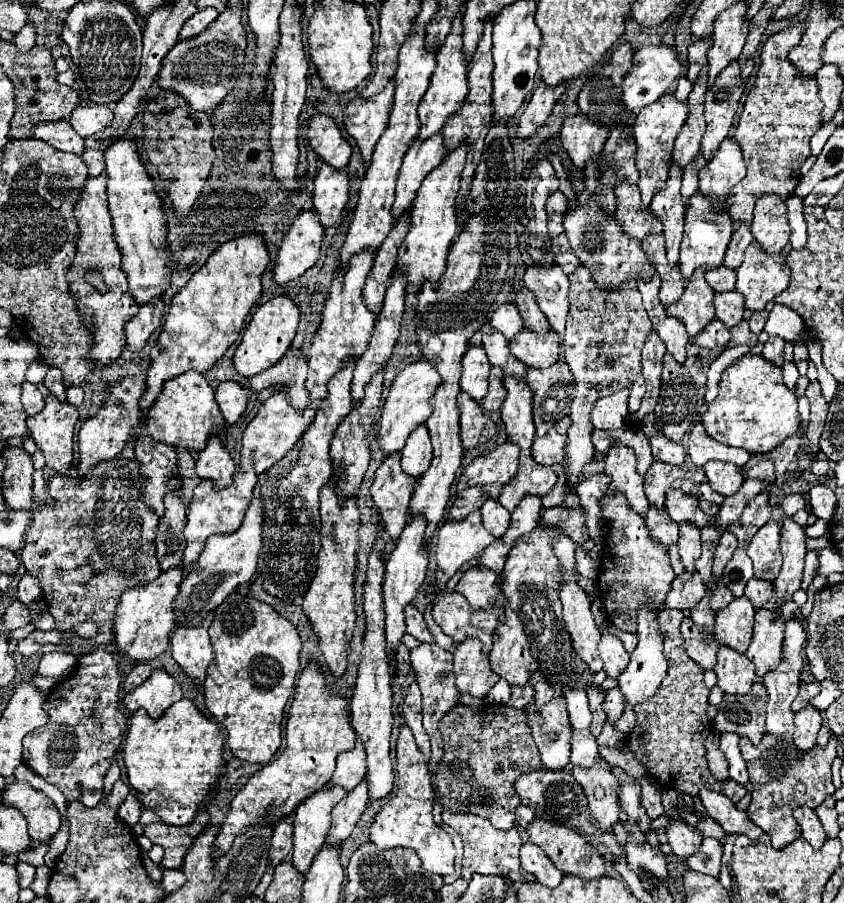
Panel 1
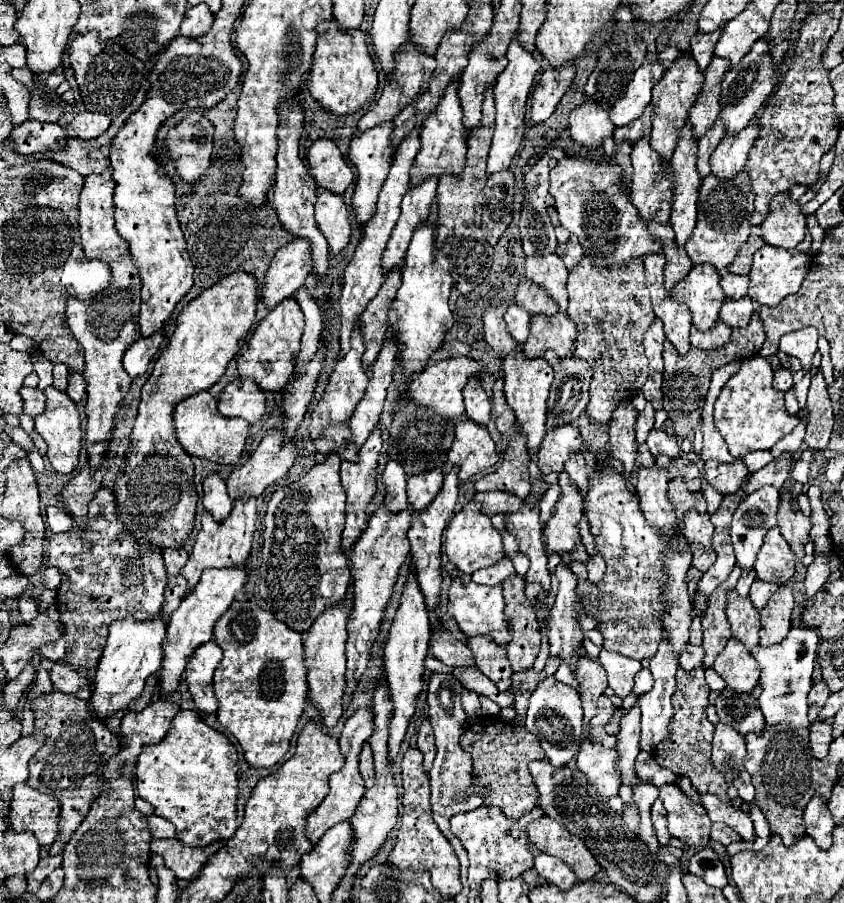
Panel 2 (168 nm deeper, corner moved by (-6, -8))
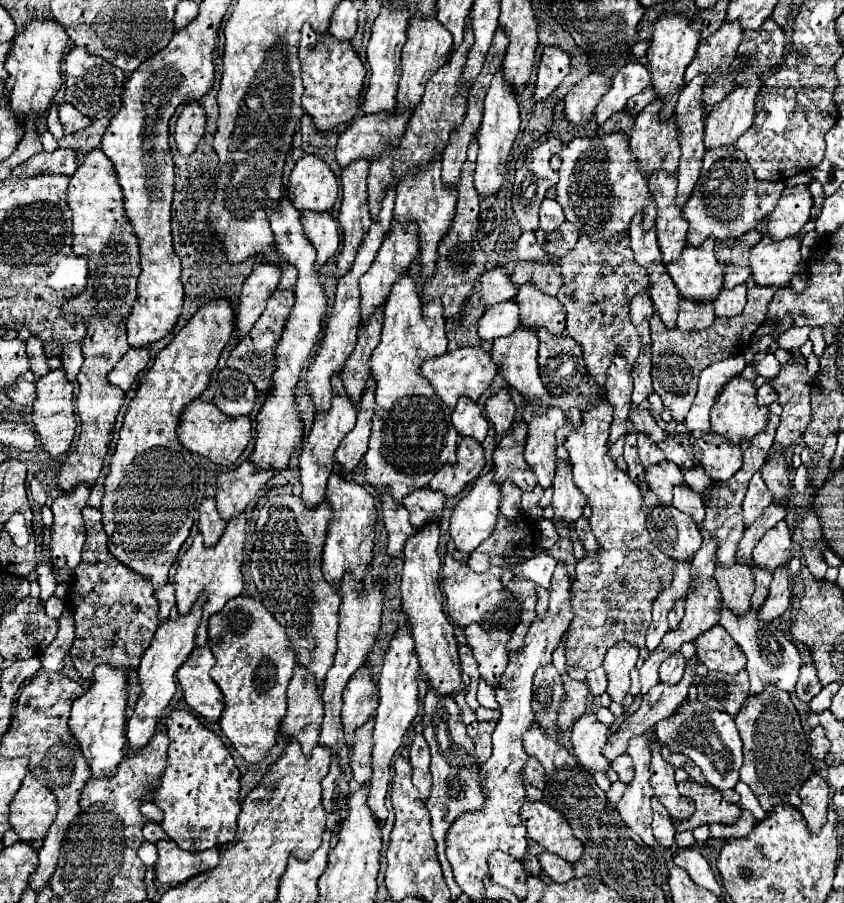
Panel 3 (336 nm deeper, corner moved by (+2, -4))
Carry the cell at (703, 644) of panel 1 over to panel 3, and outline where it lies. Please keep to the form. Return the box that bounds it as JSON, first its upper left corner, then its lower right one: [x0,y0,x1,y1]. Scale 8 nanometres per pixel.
[660,653,684,685]

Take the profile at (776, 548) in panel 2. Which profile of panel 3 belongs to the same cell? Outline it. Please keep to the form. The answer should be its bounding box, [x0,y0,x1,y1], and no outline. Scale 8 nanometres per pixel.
[754,521,792,571]

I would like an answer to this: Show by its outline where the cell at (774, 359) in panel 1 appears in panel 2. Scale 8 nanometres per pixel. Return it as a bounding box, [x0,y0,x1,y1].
[774,365,792,391]

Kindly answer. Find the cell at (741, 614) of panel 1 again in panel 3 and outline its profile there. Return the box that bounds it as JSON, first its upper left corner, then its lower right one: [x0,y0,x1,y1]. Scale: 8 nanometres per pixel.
[714,563,754,615]

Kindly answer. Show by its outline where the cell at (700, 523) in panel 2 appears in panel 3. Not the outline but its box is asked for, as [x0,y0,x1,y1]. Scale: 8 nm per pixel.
[674,485,704,525]

